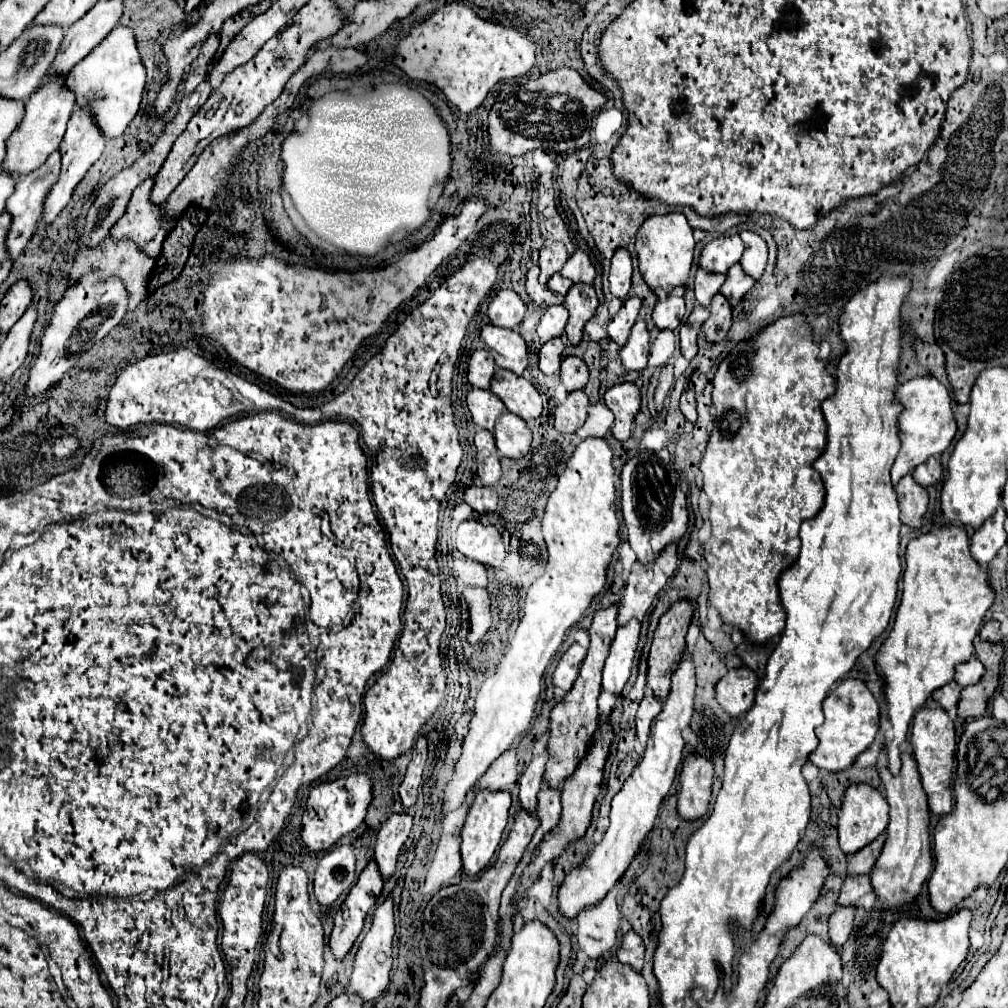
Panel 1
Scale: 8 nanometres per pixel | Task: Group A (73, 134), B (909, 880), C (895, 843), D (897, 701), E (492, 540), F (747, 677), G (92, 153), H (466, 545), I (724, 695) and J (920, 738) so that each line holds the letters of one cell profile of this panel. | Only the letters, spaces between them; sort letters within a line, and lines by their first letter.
A G
B C
D
E H
F I
J

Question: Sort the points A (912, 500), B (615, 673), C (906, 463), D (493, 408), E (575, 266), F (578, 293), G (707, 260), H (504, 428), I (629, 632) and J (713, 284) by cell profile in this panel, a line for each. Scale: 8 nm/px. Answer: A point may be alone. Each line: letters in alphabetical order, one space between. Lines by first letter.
A
B I
C
D
E
F
G
H
J

